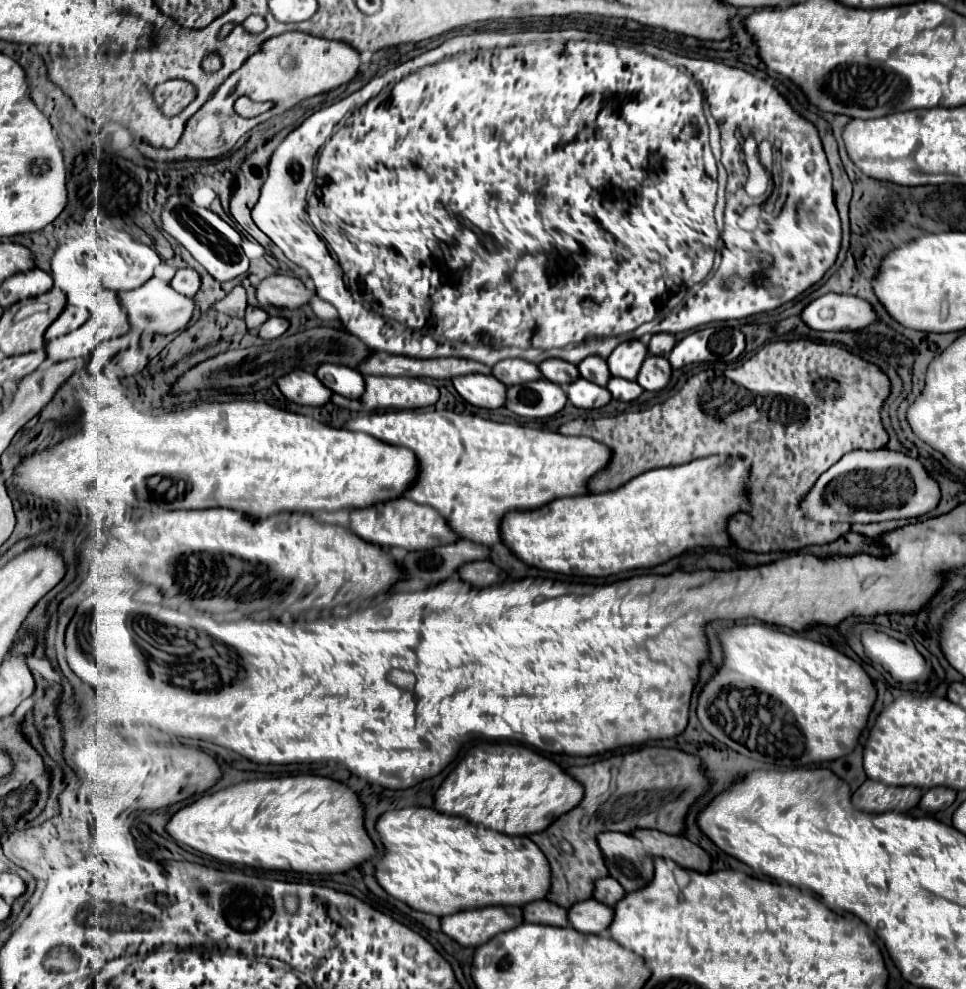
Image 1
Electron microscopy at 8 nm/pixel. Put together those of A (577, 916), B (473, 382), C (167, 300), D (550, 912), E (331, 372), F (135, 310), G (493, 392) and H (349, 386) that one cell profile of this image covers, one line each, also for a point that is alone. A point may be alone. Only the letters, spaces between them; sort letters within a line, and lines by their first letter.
A
B G
C F
D
E H

